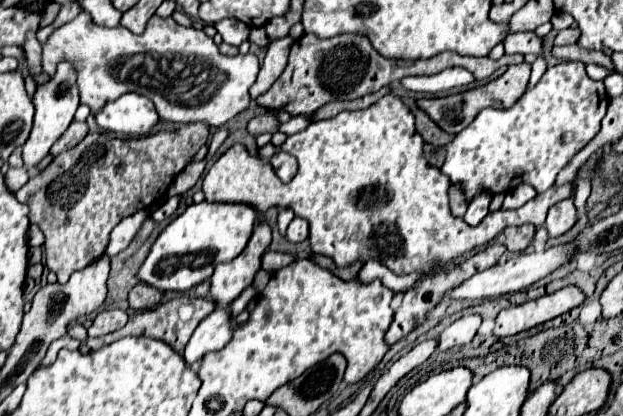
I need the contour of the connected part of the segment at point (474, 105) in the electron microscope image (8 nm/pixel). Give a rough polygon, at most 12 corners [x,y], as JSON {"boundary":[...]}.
{"boundary":[[531,64],[509,66],[489,84],[417,104],[451,134],[487,108],[509,108]]}

